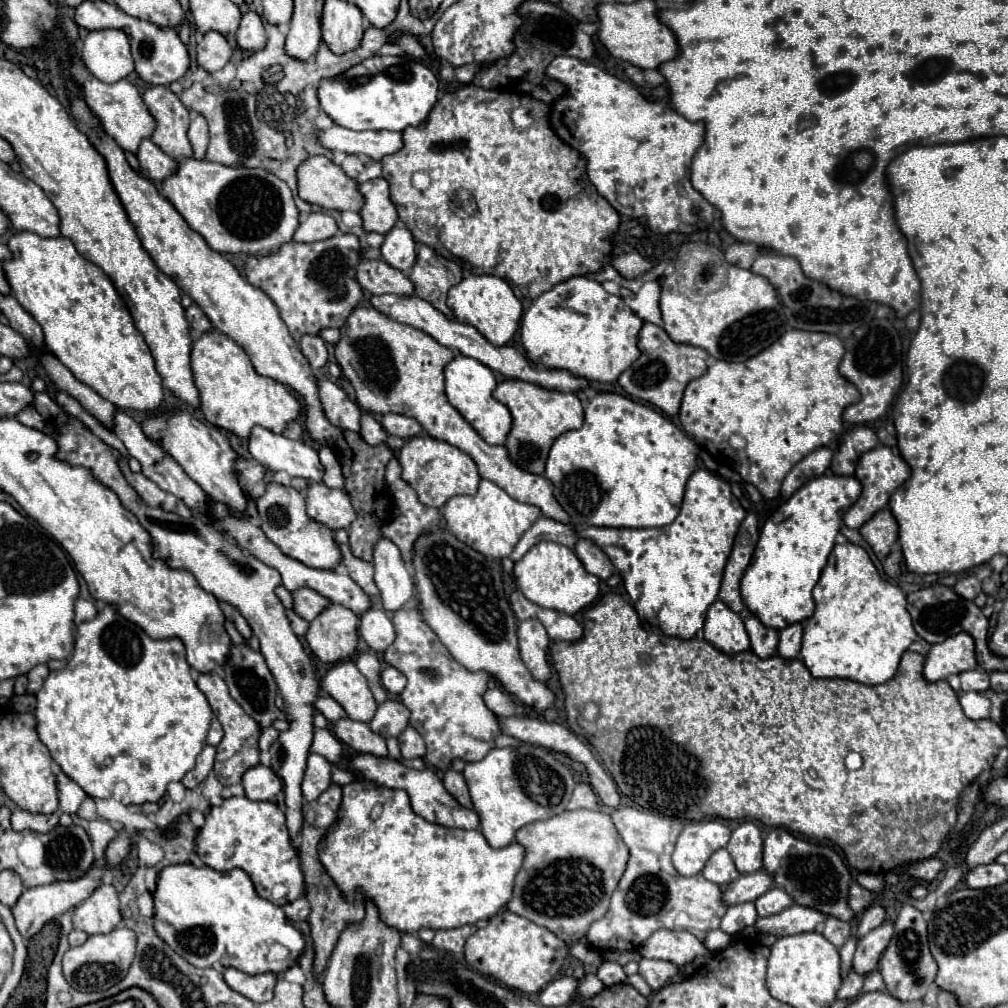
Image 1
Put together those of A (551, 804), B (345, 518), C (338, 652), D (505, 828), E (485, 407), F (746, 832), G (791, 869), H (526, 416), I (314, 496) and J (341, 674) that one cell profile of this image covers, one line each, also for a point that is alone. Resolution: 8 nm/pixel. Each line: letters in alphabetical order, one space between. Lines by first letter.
A D
B I
C
E
F
G
H
J

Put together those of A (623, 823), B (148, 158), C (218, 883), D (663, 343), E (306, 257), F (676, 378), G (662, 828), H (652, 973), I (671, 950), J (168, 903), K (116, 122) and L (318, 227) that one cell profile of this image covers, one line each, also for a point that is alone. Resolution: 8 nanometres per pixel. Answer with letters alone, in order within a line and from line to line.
A G
B
C J
D F
E
H
I
K
L

